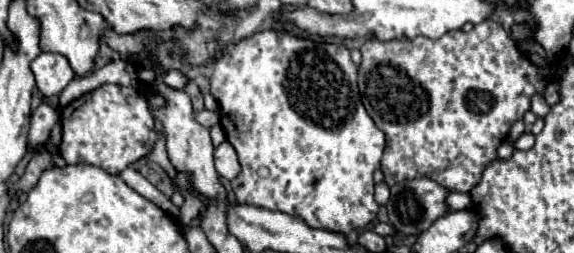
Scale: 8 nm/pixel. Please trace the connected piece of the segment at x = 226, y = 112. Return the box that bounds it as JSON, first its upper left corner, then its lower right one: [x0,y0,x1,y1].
[211,30,385,234]

